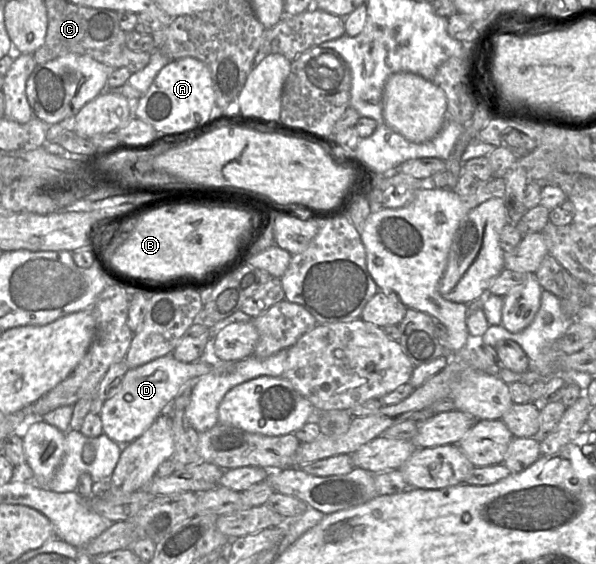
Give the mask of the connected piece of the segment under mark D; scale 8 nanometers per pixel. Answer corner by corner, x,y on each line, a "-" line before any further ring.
172,354
159,357
149,363
146,363
137,368
129,369
121,382
118,391
102,406
100,418
102,422
102,430
109,439
116,442
120,446
127,445
139,438
153,422
169,408
173,399
177,396
181,387
189,380
195,377
200,377
209,373
224,374
227,373
231,365
234,363
217,364
211,366
201,361
192,363
184,363
176,360

